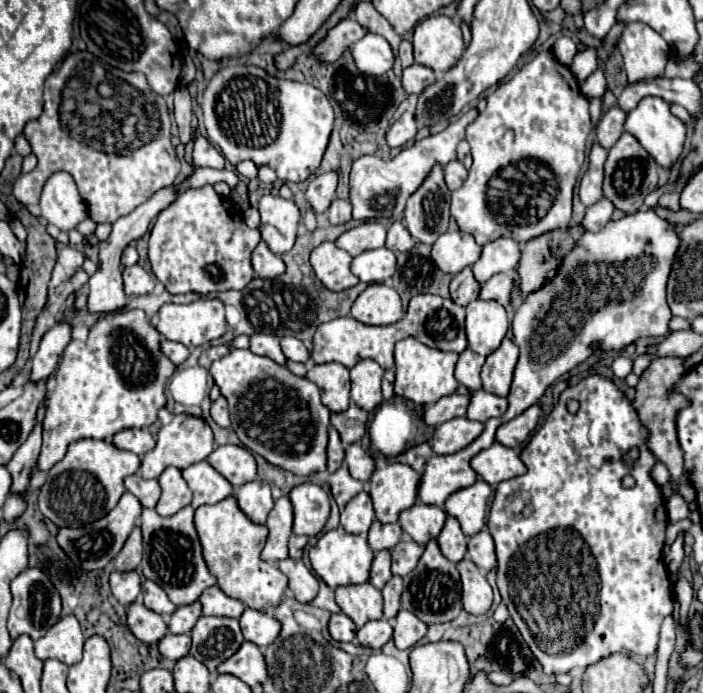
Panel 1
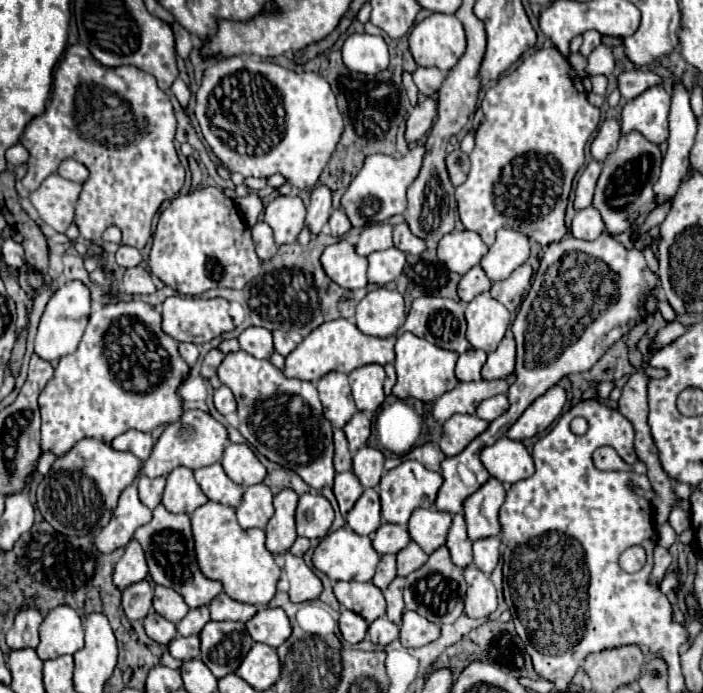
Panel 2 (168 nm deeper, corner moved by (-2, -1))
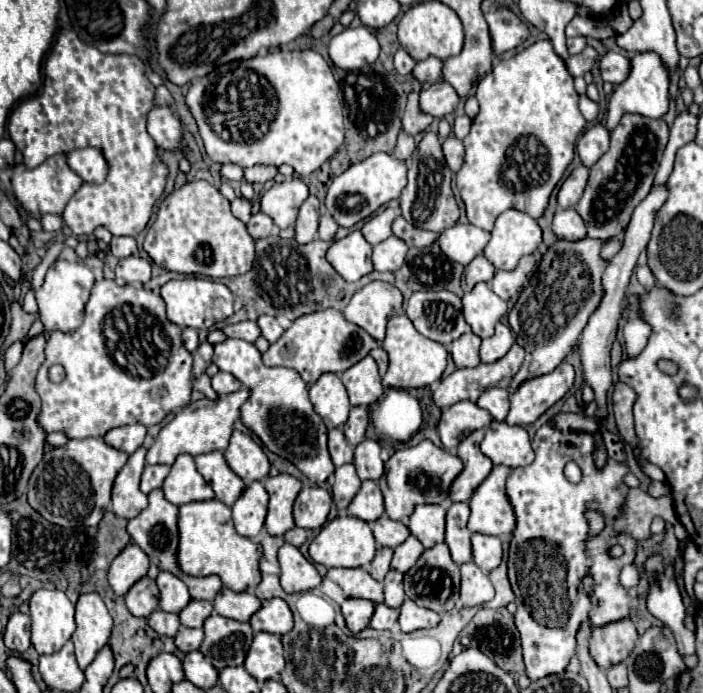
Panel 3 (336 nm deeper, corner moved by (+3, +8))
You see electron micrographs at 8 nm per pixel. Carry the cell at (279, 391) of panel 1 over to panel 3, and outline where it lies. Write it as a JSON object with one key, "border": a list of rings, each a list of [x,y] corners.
{"border":[[[226,339],[214,345],[214,359],[220,371],[232,373],[248,391],[250,397],[240,407],[242,423],[260,437],[260,441],[278,457],[294,463],[312,483],[324,483],[334,465],[326,447],[326,425],[314,411],[308,399],[308,385],[298,371],[286,367],[268,367],[262,361],[262,353],[248,341]]]}

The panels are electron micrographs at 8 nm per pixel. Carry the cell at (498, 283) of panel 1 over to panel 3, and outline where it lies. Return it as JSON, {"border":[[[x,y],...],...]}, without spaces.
{"border":[[[524,255],[516,269],[512,269],[512,271],[496,271],[494,279],[490,281],[492,291],[498,297],[502,297],[504,301],[508,301],[510,297],[514,297],[514,295],[518,295],[522,291],[522,287],[530,279],[534,267],[536,267],[536,259],[532,255]]]}

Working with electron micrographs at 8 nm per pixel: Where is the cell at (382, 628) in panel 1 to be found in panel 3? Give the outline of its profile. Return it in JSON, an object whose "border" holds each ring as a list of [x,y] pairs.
{"border":[[[376,605],[374,615],[370,619],[370,627],[372,629],[392,629],[398,621],[398,611],[390,609],[386,605]]]}

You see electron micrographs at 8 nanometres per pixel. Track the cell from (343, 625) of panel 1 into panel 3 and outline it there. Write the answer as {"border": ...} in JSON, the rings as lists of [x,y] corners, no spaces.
{"border":[[[346,599],[340,607],[342,607],[346,627],[352,633],[366,629],[370,623],[370,617],[374,613],[374,603],[368,603],[366,599]]]}

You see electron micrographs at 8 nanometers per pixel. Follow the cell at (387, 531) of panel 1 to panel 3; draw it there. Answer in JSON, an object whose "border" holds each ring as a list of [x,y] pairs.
{"border":[[[386,513],[372,523],[372,533],[382,547],[392,547],[392,549],[398,547],[402,541],[406,541],[410,535],[408,527],[402,521],[392,521]]]}

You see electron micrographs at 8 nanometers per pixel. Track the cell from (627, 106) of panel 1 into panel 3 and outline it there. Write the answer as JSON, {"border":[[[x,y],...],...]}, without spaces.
{"border":[[[610,51],[600,59],[600,75],[604,81],[612,83],[614,87],[620,85],[630,75],[630,69],[632,69],[630,59],[616,51]]]}

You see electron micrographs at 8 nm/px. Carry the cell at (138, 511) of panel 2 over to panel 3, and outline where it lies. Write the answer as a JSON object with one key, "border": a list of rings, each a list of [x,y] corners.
{"border":[[[140,447],[136,453],[128,457],[128,463],[116,475],[116,481],[112,487],[112,511],[116,517],[134,519],[140,511],[148,507],[146,495],[138,489],[140,475],[144,469],[144,455],[146,455],[146,449]]]}

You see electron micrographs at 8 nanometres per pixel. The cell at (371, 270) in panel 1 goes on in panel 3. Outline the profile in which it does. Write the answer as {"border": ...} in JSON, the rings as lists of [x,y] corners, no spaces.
{"border":[[[388,237],[386,241],[374,245],[372,249],[372,265],[376,271],[396,271],[402,267],[408,245],[398,237]]]}

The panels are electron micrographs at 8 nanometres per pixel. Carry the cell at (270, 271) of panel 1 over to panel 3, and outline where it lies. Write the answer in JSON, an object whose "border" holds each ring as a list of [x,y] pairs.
{"border":[[[256,213],[256,215],[250,217],[250,221],[248,221],[248,233],[250,233],[252,239],[264,239],[272,231],[274,231],[274,223],[272,223],[272,219],[268,215]]]}

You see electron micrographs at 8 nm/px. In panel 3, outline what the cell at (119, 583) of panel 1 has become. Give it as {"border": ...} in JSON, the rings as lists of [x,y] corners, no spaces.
{"border":[[[150,577],[136,581],[124,595],[126,607],[134,617],[148,617],[158,607],[158,587]]]}

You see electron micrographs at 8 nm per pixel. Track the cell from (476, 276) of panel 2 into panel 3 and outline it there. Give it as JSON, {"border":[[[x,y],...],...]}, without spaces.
{"border":[[[478,255],[472,259],[472,263],[468,263],[464,267],[464,277],[462,277],[462,289],[464,291],[470,291],[476,283],[480,281],[490,281],[494,277],[494,267],[492,263],[484,257],[484,255]]]}

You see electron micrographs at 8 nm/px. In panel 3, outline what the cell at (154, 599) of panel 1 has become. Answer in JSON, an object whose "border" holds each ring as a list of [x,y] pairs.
{"border":[[[160,571],[160,575],[156,577],[156,585],[160,589],[160,609],[168,611],[168,613],[180,613],[188,601],[188,589],[186,585],[172,573],[168,571]]]}

